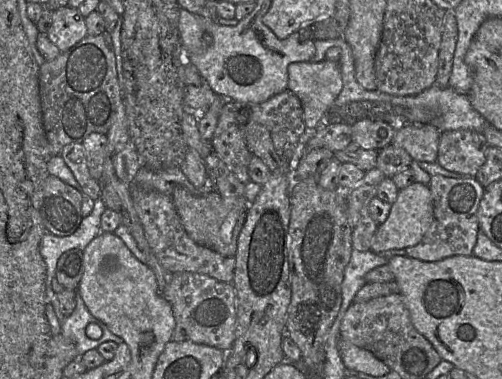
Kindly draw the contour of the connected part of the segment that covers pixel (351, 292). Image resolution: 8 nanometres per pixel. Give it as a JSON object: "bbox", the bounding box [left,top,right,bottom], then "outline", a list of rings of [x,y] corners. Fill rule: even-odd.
{"bbox":[337,250,388,327],"outline":[[[352,250],[341,285],[342,303],[337,314],[337,319],[339,319],[337,327],[341,326],[342,319],[354,301],[358,290],[366,283],[365,275],[376,267],[386,264],[388,259],[385,255],[375,253],[372,250]]]}

